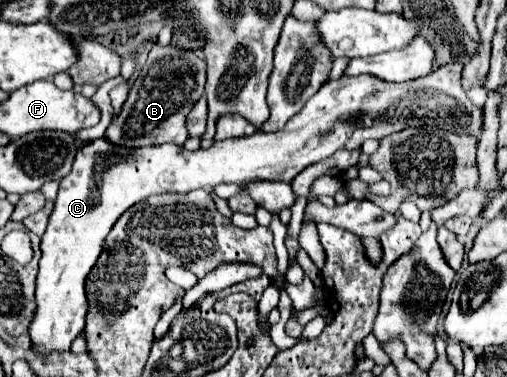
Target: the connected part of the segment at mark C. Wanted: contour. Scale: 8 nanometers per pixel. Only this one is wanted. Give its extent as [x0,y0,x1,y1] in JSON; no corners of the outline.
[29,62,483,352]

